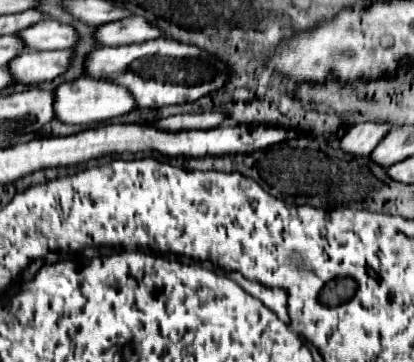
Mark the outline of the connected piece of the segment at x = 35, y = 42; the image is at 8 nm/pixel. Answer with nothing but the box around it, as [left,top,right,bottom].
[20,19,80,51]

